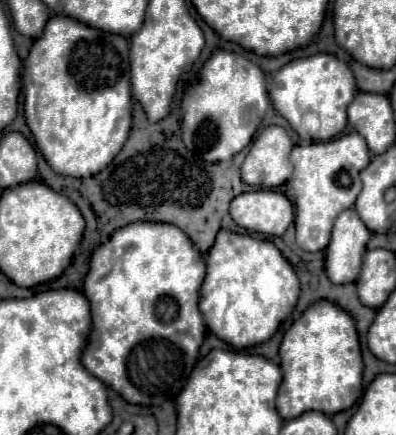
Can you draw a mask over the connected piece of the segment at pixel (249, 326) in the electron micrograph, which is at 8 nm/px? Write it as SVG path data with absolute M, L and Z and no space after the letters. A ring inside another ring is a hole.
M220 230L212 248L206 254L206 278L200 290L200 310L204 322L212 334L228 343L236 350L256 346L274 336L280 322L290 316L296 300L300 296L300 282L292 266L280 254L280 250L266 240L254 240L236 232Z

